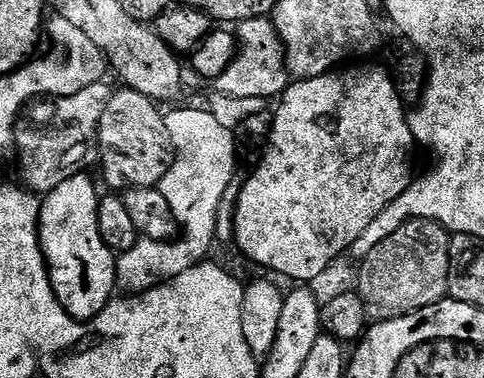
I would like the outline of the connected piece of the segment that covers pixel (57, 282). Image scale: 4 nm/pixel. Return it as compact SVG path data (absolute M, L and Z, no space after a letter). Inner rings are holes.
M85 172L71 176L69 180L63 180L59 188L44 195L39 223L41 251L45 253L45 265L55 296L59 304L63 304L65 311L79 322L88 322L90 318L95 317L111 301L117 290L117 258L107 248L107 244L103 244L103 236L99 236L97 219L99 189L97 190L96 184L88 178L89 176Z

